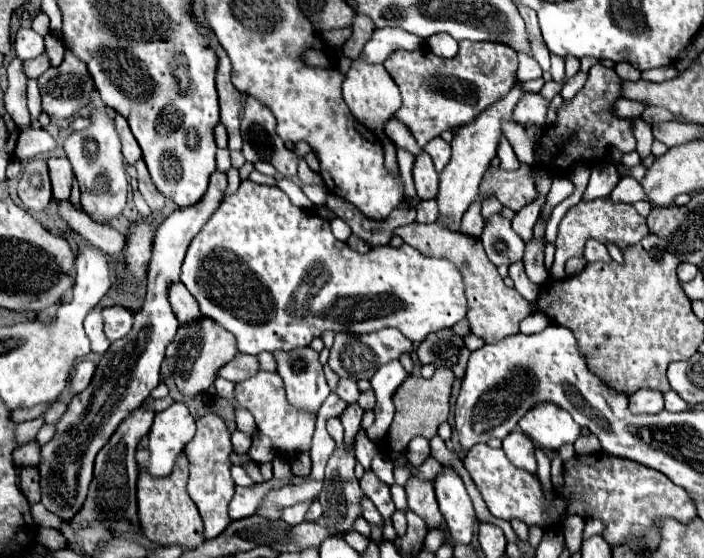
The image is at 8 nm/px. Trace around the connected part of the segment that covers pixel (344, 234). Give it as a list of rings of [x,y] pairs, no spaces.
[[[334,219],[334,221],[332,221],[332,233],[334,233],[336,239],[346,241],[346,239],[352,235],[352,229],[350,229],[342,219]]]

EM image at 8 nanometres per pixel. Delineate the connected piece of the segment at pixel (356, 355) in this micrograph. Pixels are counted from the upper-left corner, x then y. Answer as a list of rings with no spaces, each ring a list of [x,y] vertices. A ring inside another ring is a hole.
[[[380,329],[368,335],[352,335],[352,333],[338,333],[336,341],[330,349],[328,365],[338,377],[350,377],[350,379],[372,379],[372,375],[386,363],[400,359],[404,353],[412,353],[414,345],[408,341],[398,329]]]

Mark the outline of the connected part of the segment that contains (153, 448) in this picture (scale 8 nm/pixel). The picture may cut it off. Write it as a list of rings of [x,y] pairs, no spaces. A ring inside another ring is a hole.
[[[174,403],[166,411],[156,413],[154,431],[148,435],[150,461],[144,467],[152,477],[166,477],[174,469],[176,457],[184,451],[196,433],[194,417],[184,403]]]

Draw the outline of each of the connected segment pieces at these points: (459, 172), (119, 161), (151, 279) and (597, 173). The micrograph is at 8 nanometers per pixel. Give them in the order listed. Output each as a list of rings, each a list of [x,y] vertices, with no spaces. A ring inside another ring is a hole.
[[[514,85],[514,89],[504,99],[496,101],[492,107],[480,113],[480,117],[474,123],[464,125],[452,139],[452,157],[440,173],[440,193],[436,195],[436,203],[438,203],[438,217],[456,217],[456,231],[460,231],[462,215],[478,197],[478,185],[482,181],[484,169],[496,155],[498,137],[502,135],[500,125],[502,121],[512,121],[512,109],[522,95],[524,91],[518,85]]]
[[[94,109],[90,119],[92,119],[92,127],[84,131],[74,131],[64,141],[64,151],[80,183],[80,205],[84,213],[96,223],[108,223],[110,219],[116,219],[126,207],[128,179],[124,171],[124,157],[120,153],[120,139],[114,129],[110,111]]]
[[[214,171],[208,183],[208,193],[188,209],[176,209],[170,213],[158,227],[152,247],[152,259],[148,265],[148,293],[142,309],[134,315],[134,327],[128,337],[114,341],[104,353],[102,361],[96,365],[96,373],[84,389],[84,393],[74,395],[68,405],[66,415],[56,425],[56,435],[50,443],[42,447],[42,465],[40,465],[40,487],[42,487],[42,505],[82,505],[92,483],[94,457],[108,443],[118,425],[150,397],[160,381],[160,365],[164,361],[164,351],[176,335],[178,321],[168,303],[168,285],[180,279],[180,265],[184,261],[186,249],[200,233],[204,223],[220,207],[226,191],[226,173]]]
[[[612,163],[603,167],[594,166],[592,169],[594,172],[591,172],[582,200],[591,201],[610,195],[620,180],[617,167]]]

